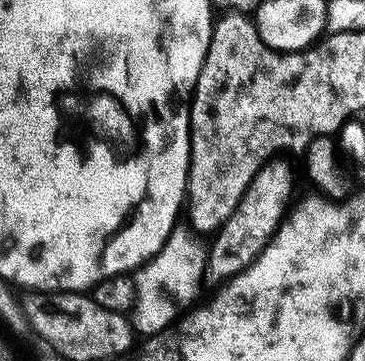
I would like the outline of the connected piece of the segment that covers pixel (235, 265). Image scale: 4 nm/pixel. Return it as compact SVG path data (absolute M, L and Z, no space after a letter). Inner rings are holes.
M279 160L268 161L249 182L244 196L228 220L214 233L213 241L206 249L207 264L203 267L206 283L222 286L241 274L265 250L271 237L279 231L288 215L287 203L295 182L291 172Z

